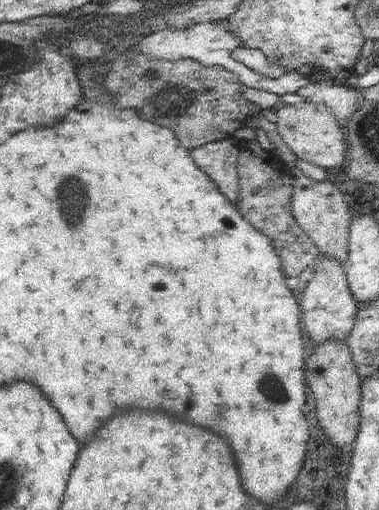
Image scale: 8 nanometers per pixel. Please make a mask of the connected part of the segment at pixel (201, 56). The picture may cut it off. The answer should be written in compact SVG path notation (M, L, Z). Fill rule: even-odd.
M225 19L216 20L215 22L199 23L197 25L193 24L191 27L156 28L151 34L144 36L136 45L134 51L136 51L136 53L144 53L144 55L148 55L150 59L177 61L178 59L190 57L205 67L220 66L235 75L239 83L249 88L276 93L279 96L285 93L296 93L303 89L305 85L309 85L309 83L312 82L312 75L302 75L298 72L299 68L293 71L286 71L279 79L266 79L259 75L259 73L245 66L242 62L231 58L232 51L237 49L237 47L244 47L244 45L242 45L242 41L240 41L238 37L233 35L228 24L229 22Z

